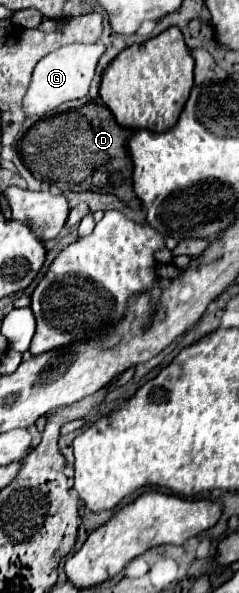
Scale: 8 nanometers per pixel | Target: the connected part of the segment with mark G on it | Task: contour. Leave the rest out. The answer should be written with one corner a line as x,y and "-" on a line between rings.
73,43
73,45
59,47
57,51
45,55
37,63
33,77
31,77
31,85
23,97
25,115
29,115
29,117
31,115
47,115
49,111
55,111
65,101
85,97
89,91
89,83
95,75
97,61
103,53
105,53
105,45
101,45
101,43
91,43
91,45

